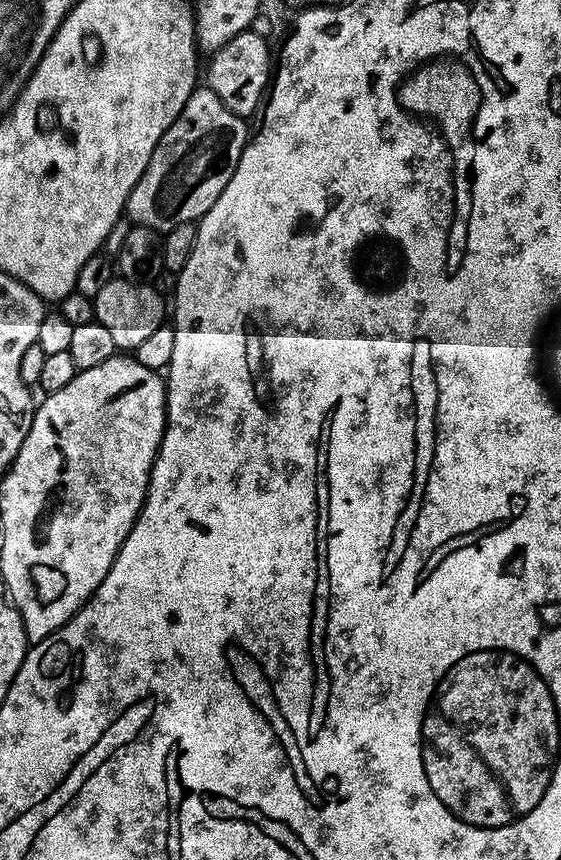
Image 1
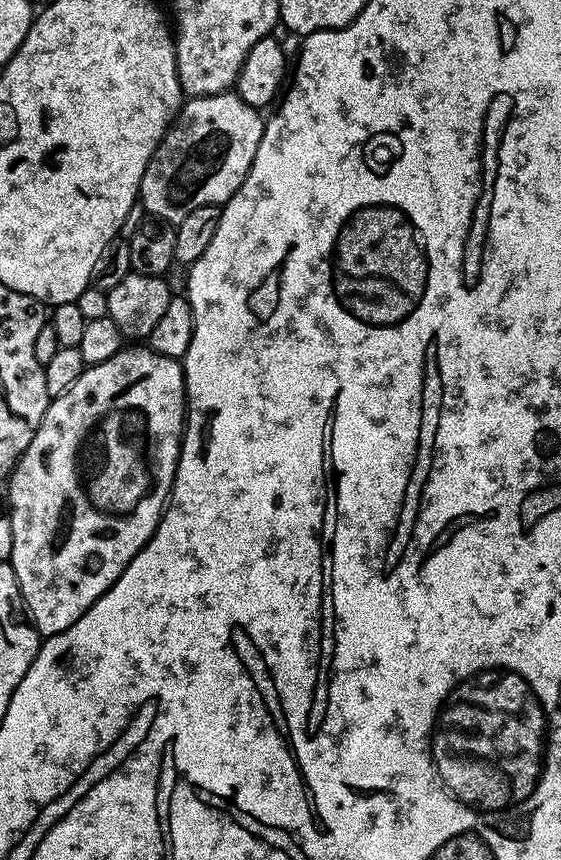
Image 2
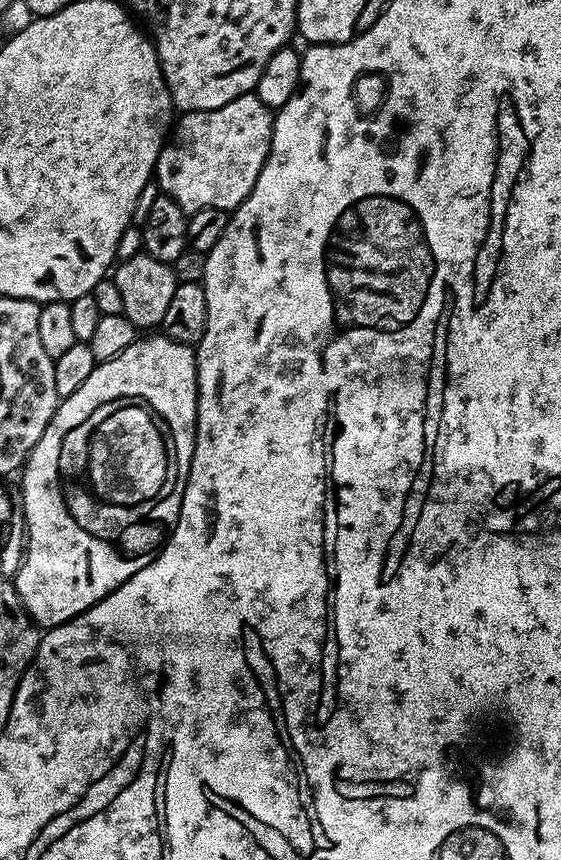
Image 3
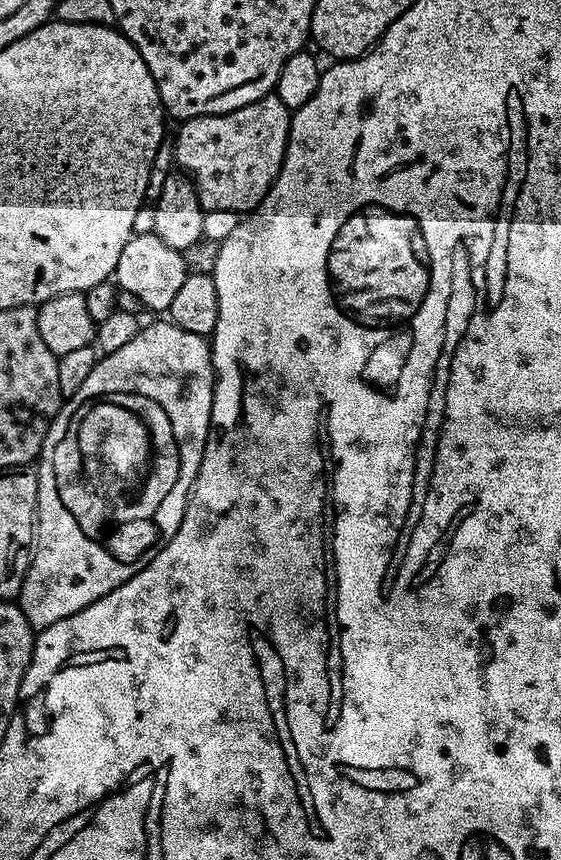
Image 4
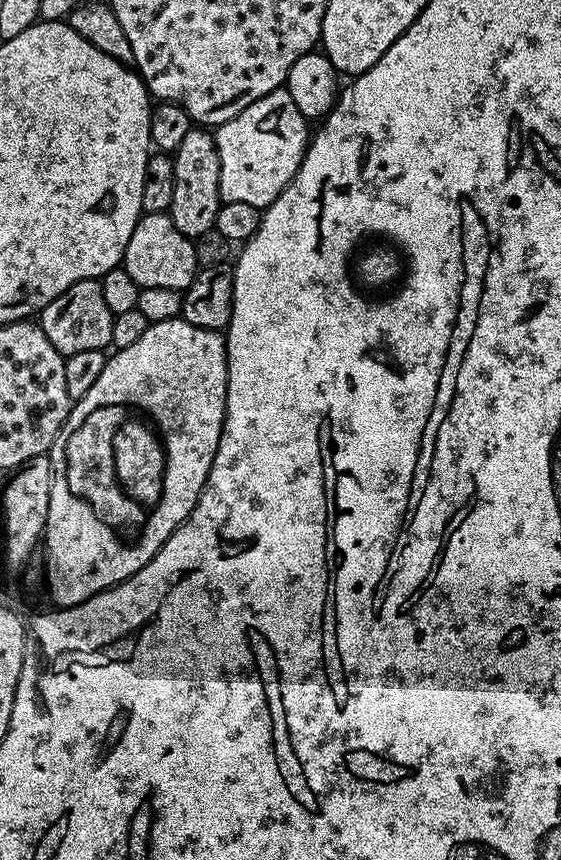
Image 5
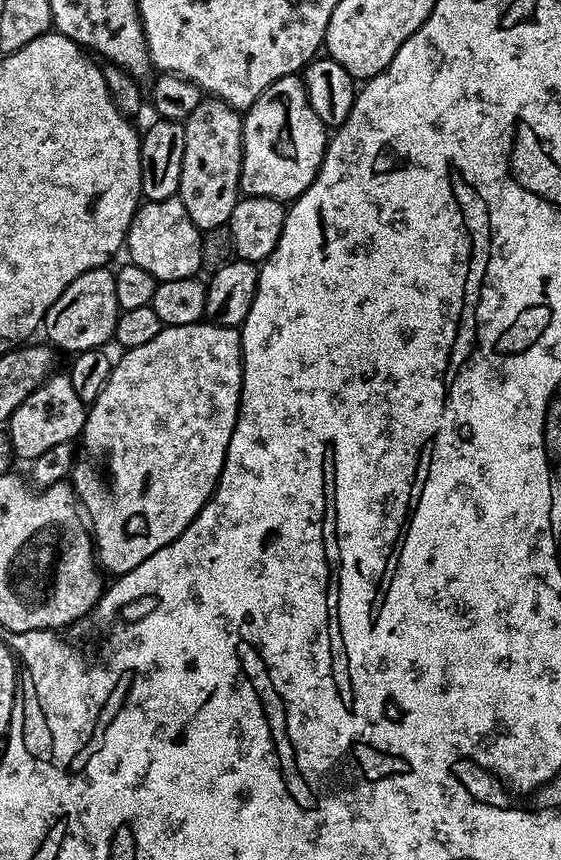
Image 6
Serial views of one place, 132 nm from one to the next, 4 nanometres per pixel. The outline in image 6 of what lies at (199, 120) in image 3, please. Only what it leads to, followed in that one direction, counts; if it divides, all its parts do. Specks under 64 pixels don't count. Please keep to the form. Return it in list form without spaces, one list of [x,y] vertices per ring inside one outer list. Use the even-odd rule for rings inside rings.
[[[299,75],[278,78],[264,91],[255,102],[243,113],[244,157],[240,171],[240,190],[244,196],[261,196],[274,198],[281,202],[291,202],[301,196],[314,182],[318,170],[324,161],[324,151],[328,149],[329,129],[314,114],[314,106],[310,106],[310,98],[304,89],[303,79]]]

